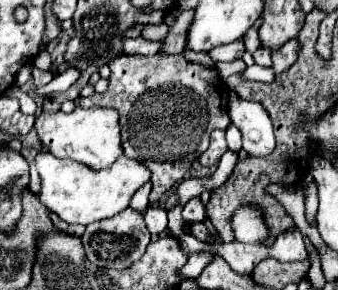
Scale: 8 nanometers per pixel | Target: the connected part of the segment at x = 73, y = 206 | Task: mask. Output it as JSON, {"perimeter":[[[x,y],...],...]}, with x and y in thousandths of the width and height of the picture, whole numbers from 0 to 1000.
{"perimeter":[[[148,528],[107,534],[107,583],[124,617],[124,652],[112,686],[178,755],[195,769],[266,776],[278,762],[331,748],[385,707],[391,672],[444,624],[444,583],[402,548],[355,534],[320,583],[266,590],[266,576],[243,576],[243,562],[219,562],[207,548],[172,548]]]}

